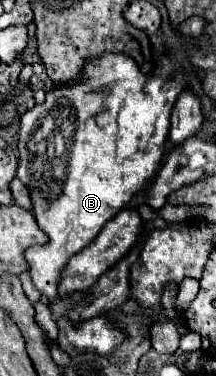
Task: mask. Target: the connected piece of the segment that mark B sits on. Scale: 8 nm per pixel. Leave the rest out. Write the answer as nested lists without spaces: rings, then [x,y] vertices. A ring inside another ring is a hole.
[[[184,52],[178,58],[164,58],[152,76],[144,76],[138,64],[126,54],[102,54],[86,64],[82,82],[76,86],[50,88],[46,102],[36,104],[20,120],[18,178],[28,186],[36,222],[50,238],[44,246],[28,248],[26,260],[34,286],[48,298],[50,310],[58,316],[58,344],[70,356],[86,350],[110,354],[122,340],[122,332],[110,328],[106,316],[80,322],[78,328],[68,322],[68,310],[72,310],[84,294],[78,292],[60,298],[60,270],[72,254],[88,246],[102,226],[120,212],[138,190],[148,186],[158,172],[170,130],[172,106],[188,86],[188,76],[182,70],[184,60]],[[170,72],[174,72],[172,80],[168,80]]]

